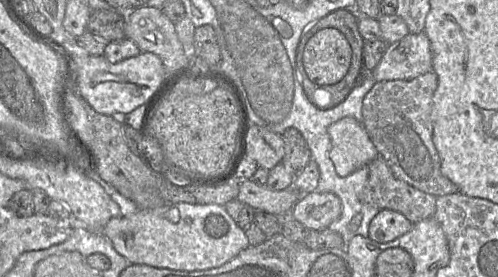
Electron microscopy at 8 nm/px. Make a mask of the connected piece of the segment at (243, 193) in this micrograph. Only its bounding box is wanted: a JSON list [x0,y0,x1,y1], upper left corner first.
[236,180,302,215]

